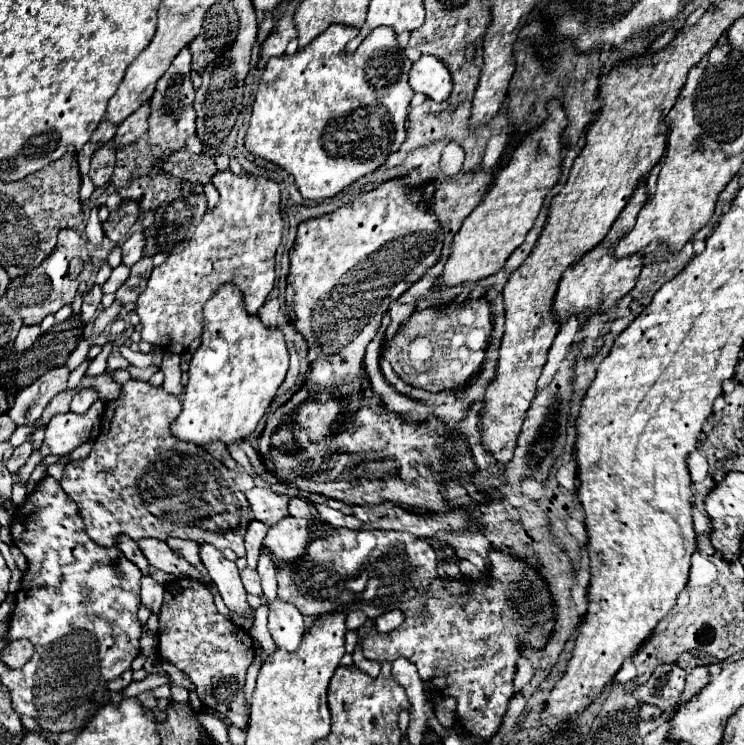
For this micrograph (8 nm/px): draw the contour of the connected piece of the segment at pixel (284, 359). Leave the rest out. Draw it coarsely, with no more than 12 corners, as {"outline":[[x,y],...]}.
{"outline":[[236,286],[204,304],[178,440],[256,430],[288,372]]}

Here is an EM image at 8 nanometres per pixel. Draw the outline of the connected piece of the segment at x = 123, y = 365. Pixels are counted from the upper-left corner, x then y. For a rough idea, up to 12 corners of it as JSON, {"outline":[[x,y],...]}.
{"outline":[[118,352],[108,358],[107,374],[117,369],[127,369],[128,360]]}

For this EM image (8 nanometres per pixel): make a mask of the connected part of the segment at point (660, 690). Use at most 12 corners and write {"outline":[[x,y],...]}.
{"outline":[[662,664],[632,692],[638,702],[672,710],[686,670]]}

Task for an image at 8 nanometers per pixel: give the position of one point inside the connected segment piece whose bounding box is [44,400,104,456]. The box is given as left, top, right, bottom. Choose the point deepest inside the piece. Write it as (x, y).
(64, 432)

